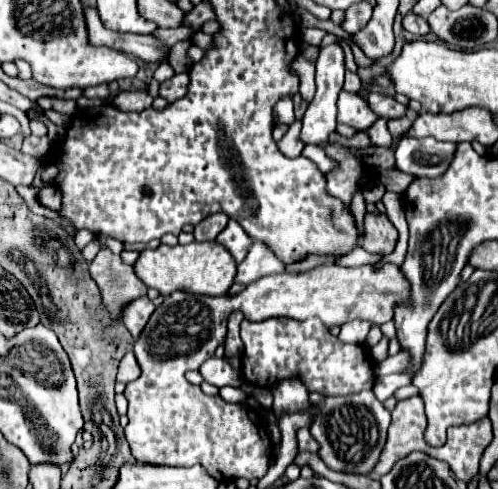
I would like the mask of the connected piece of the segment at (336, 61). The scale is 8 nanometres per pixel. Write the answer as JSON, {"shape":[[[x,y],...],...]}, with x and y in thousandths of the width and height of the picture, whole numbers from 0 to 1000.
{"shape":[[[665,88],[645,100],[637,121],[637,190],[608,239],[608,268],[604,268],[608,292],[624,292],[624,297],[649,292],[657,288],[657,276],[673,268],[673,235],[677,235],[673,207],[681,186],[689,182],[689,157],[693,157],[693,104],[689,96],[681,96],[681,88]]]}

